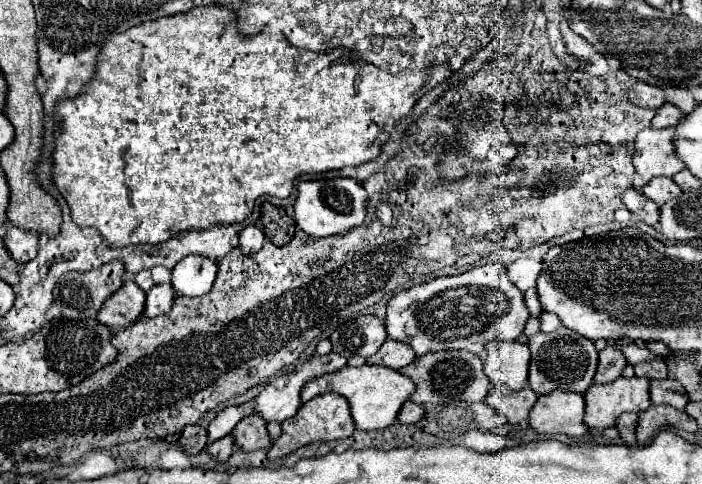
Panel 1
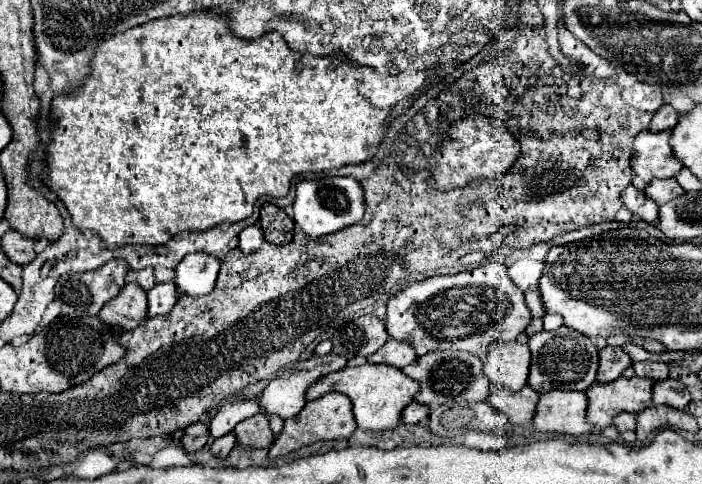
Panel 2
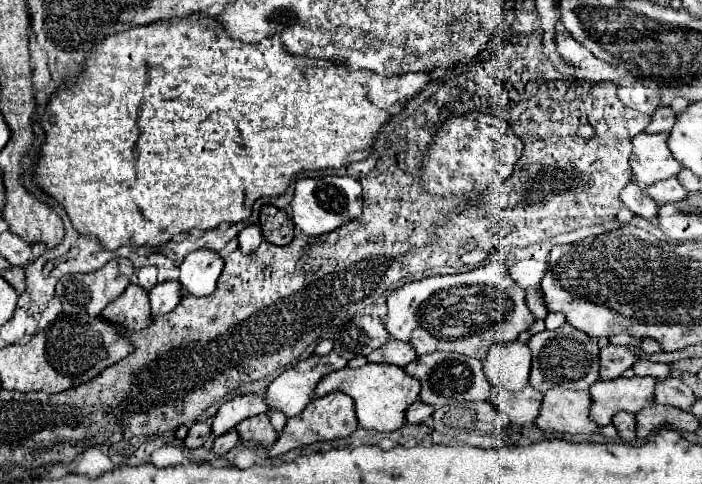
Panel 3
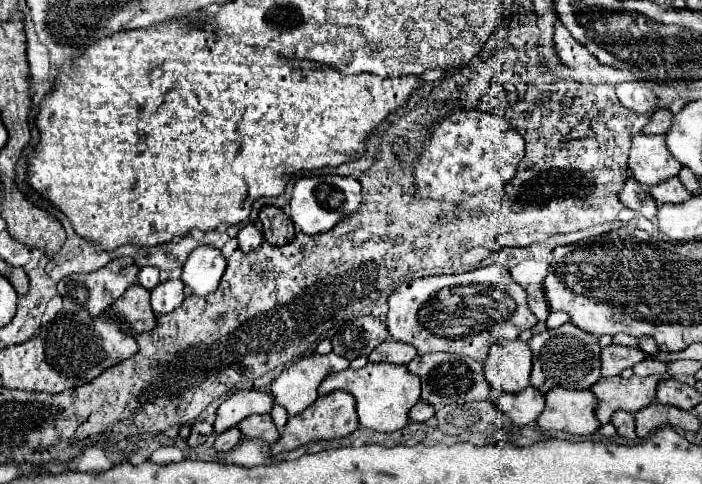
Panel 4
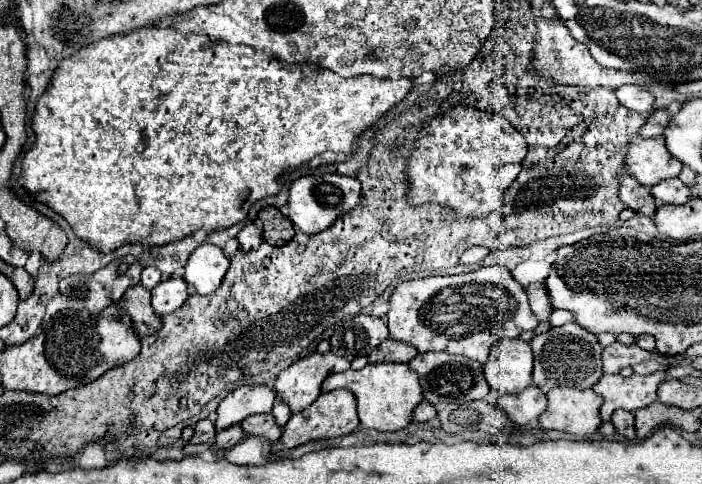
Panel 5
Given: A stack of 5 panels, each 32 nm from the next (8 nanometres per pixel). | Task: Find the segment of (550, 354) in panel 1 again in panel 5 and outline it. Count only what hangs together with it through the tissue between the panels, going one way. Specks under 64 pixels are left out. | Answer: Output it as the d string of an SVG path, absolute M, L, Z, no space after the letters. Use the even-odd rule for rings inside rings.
M574 322L534 336L530 346L534 352L532 382L542 392L552 390L554 386L592 388L602 378L602 346L592 332L580 328Z

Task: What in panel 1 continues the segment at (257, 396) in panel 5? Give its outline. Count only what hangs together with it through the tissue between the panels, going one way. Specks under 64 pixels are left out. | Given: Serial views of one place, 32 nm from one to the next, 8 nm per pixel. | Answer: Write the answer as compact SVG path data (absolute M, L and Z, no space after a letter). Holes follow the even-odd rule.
M232 406L232 408L224 408L208 426L208 444L214 440L220 440L224 436L228 436L232 432L232 428L236 426L236 422L246 416L252 414L254 410L248 406Z

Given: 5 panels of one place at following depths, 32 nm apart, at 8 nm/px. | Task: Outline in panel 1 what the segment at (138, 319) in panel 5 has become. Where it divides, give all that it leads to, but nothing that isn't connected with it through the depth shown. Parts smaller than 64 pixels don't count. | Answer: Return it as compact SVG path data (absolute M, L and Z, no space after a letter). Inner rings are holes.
M126 280L118 292L114 292L100 308L98 312L98 322L112 328L120 330L130 326L132 322L138 320L138 314L144 310L144 300L146 294L136 286L136 282Z

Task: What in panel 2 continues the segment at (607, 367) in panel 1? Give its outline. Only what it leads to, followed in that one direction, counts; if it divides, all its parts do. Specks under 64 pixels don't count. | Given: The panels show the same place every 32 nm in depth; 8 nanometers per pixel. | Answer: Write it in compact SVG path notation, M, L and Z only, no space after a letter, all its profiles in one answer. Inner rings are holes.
M606 346L600 350L600 372L596 376L596 382L612 382L630 366L630 358L622 348Z

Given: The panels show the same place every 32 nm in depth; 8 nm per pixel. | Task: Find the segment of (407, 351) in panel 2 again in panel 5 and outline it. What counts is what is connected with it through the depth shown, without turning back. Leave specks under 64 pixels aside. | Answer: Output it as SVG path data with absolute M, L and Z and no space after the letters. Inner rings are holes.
M388 338L376 350L372 350L372 354L368 356L368 362L402 362L402 364L408 364L416 354L418 354L416 348Z

